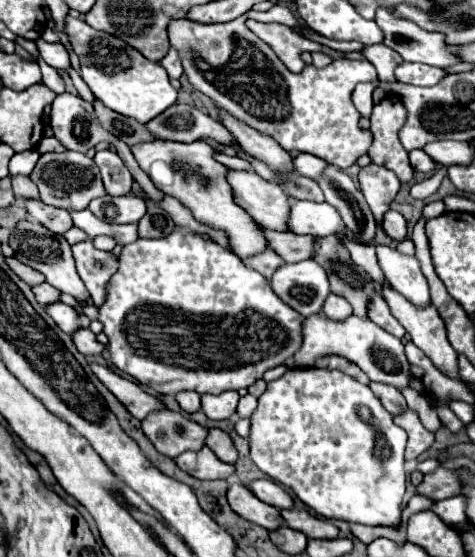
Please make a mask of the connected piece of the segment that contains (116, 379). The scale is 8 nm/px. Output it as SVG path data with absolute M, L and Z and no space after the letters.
M90 364L90 366L92 366L92 372L98 376L98 380L128 408L128 412L134 418L144 420L148 416L148 412L166 408L160 398L146 394L140 388L138 382L122 378L116 372L112 372L110 368L104 368L104 366L98 366L98 364Z

